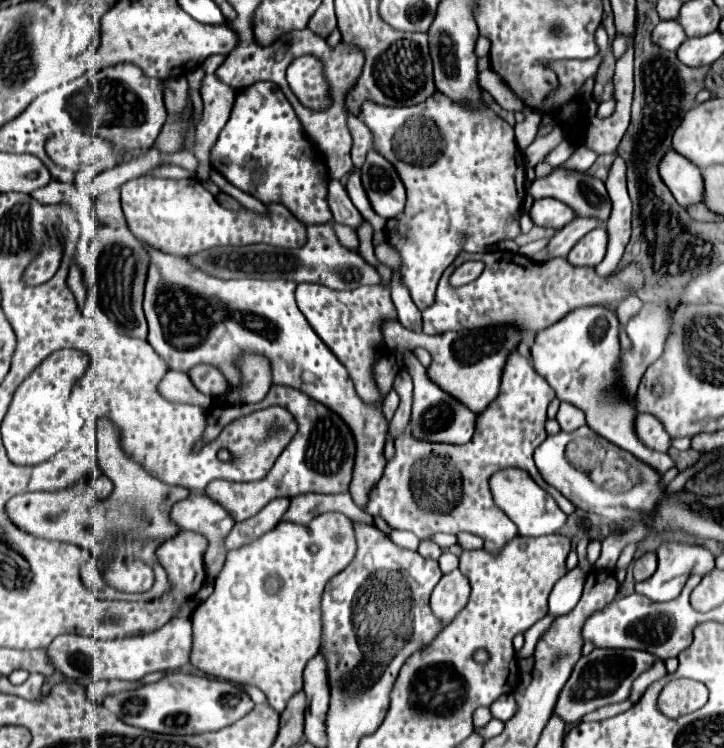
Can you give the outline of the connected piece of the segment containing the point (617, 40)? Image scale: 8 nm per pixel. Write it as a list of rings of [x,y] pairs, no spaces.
[[[621,32],[615,34],[615,38],[613,38],[613,52],[615,52],[617,60],[627,52],[629,44],[631,44],[631,38],[627,34],[621,34]]]

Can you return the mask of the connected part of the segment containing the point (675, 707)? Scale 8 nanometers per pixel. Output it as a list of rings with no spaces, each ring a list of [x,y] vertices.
[[[671,682],[665,684],[665,688],[659,694],[659,710],[665,712],[669,718],[679,718],[689,712],[699,710],[707,702],[707,688],[697,682]]]

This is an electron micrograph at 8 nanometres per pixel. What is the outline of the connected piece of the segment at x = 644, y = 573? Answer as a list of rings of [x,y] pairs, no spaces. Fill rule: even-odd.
[[[647,552],[645,556],[641,556],[637,562],[635,562],[635,578],[637,582],[641,580],[647,580],[657,568],[657,556],[655,552]]]

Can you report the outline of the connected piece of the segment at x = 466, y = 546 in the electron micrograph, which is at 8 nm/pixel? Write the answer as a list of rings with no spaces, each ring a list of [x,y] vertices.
[[[469,532],[457,534],[457,542],[459,542],[459,546],[461,546],[463,550],[477,550],[477,548],[483,548],[483,540],[477,538],[475,534],[469,534]]]

